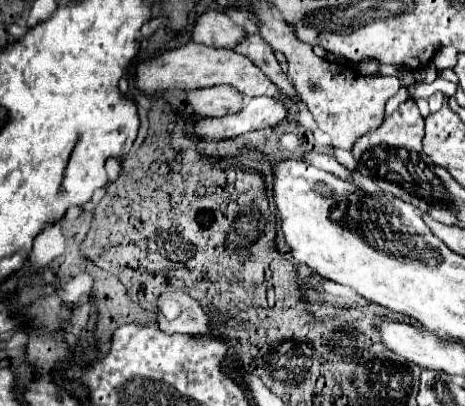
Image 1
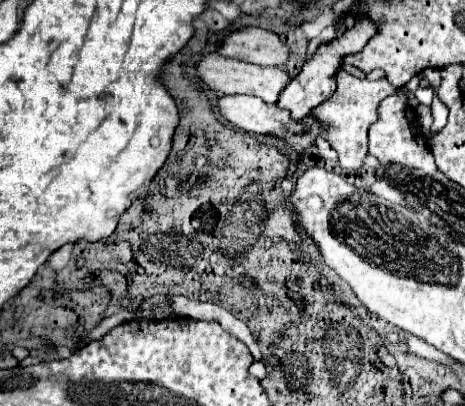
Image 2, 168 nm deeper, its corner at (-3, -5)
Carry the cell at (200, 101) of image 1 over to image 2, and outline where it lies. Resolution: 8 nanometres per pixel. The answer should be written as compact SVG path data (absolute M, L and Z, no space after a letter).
M242 94L220 96L218 110L226 122L252 134L270 134L276 130L286 130L286 132L290 130L298 134L304 130L300 122L290 120L288 112L272 104L264 104L256 96L242 96Z

